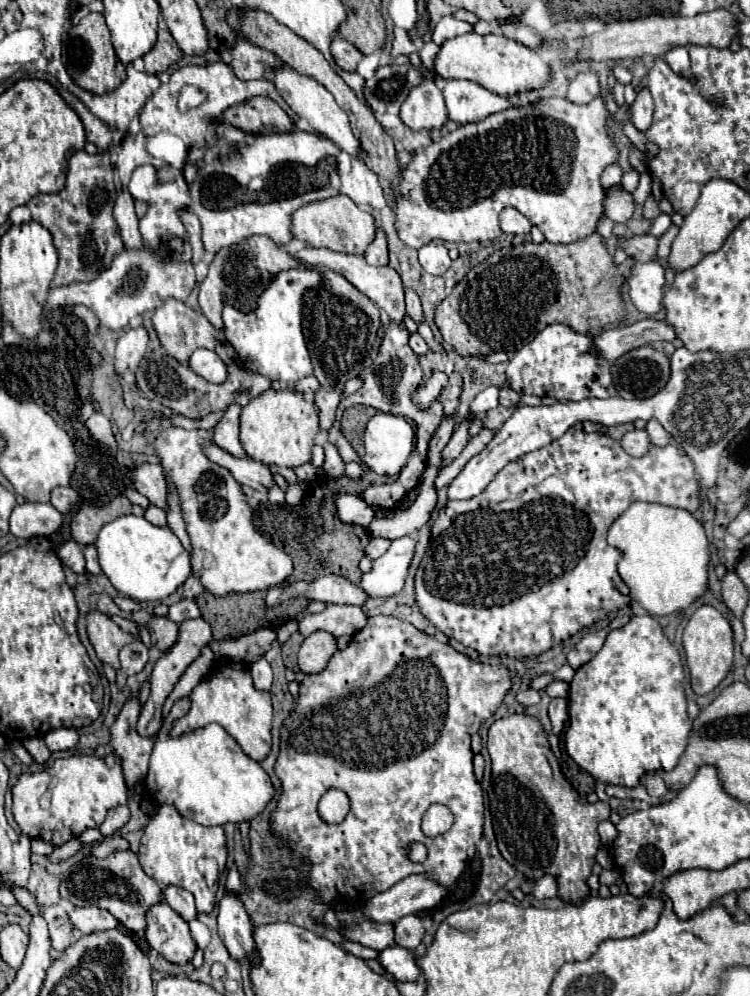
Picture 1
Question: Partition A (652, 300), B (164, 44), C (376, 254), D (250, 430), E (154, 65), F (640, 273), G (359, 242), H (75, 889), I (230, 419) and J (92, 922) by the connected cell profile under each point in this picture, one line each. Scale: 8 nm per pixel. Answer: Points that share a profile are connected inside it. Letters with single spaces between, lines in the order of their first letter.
A F
B E
C
D
G
H
I
J

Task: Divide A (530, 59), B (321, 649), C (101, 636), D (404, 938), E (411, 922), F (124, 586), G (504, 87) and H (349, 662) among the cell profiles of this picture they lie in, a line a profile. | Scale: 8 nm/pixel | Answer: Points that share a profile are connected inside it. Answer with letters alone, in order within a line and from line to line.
A G
B
C
D E
F
H

